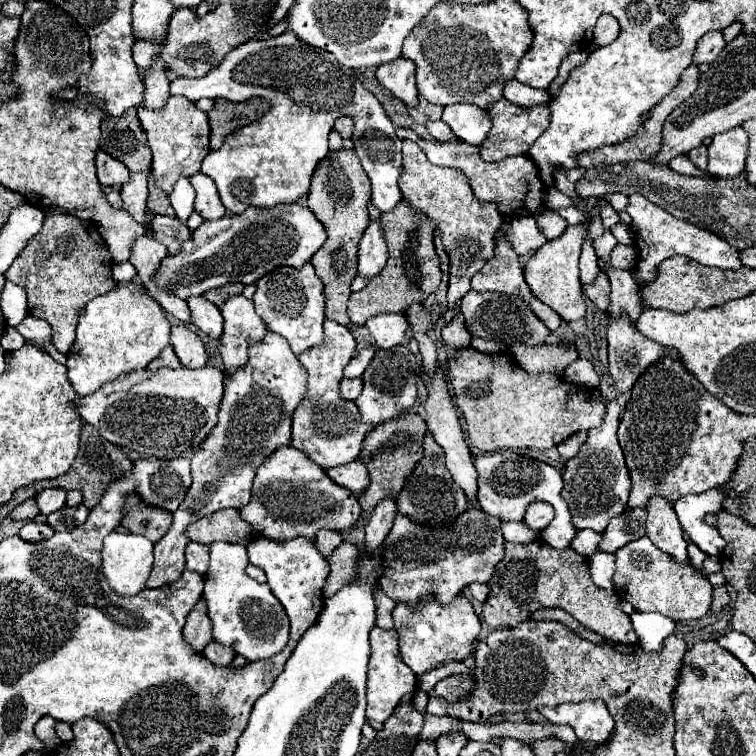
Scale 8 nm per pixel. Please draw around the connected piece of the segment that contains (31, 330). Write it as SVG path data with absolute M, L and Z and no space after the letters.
M28 315L16 329L26 341L36 341L38 345L42 345L46 349L53 359L66 365L66 355L57 351L56 347L50 343L50 323L44 323L38 317Z

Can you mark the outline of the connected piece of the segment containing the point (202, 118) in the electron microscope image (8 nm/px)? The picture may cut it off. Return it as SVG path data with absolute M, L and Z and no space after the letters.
M168 97L166 105L162 109L146 109L144 105L136 107L138 119L142 123L142 129L148 135L148 145L154 153L152 157L152 169L150 177L154 183L164 189L164 193L172 193L172 187L178 177L192 177L200 171L202 159L208 155L210 145L210 125L204 111L200 111L192 101L184 97Z

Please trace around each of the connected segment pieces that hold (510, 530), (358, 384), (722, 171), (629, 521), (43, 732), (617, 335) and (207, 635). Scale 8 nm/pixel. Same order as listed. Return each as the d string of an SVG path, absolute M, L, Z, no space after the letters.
M502 523L502 535L510 543L532 543L540 537L540 533L532 531L526 523Z
M362 377L342 379L342 383L340 383L340 395L342 395L344 399L350 399L350 401L356 401L362 389L364 389L364 381L362 381Z
M742 126L718 133L708 146L707 172L714 177L734 177L744 171L748 155L748 135Z
M628 509L626 513L614 517L602 533L602 541L598 543L598 551L616 553L620 547L628 545L634 539L644 537L646 533L646 511L644 509Z
M42 717L42 719L36 723L36 727L34 727L36 737L46 745L48 751L58 749L58 747L62 745L62 741L60 741L58 735L56 735L54 725L56 725L56 719L54 719L54 717Z
M620 317L618 321L610 319L610 323L608 323L608 371L610 371L614 385L620 393L630 391L634 381L644 373L644 369L660 357L678 359L678 353L674 349L666 349L666 347L650 341L648 337L644 337L640 331L636 331L632 327L628 317Z
M200 599L196 607L190 611L184 625L184 639L192 645L192 649L202 651L208 641L212 641L212 621L208 619L206 601Z

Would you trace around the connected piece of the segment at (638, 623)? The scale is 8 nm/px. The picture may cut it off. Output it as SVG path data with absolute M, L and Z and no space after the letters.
M634 611L630 615L630 621L634 625L634 631L638 635L638 645L648 651L648 653L656 653L660 651L660 647L664 647L664 641L670 635L684 635L690 631L690 627L682 627L676 625L672 619L658 615L658 613L638 613Z

